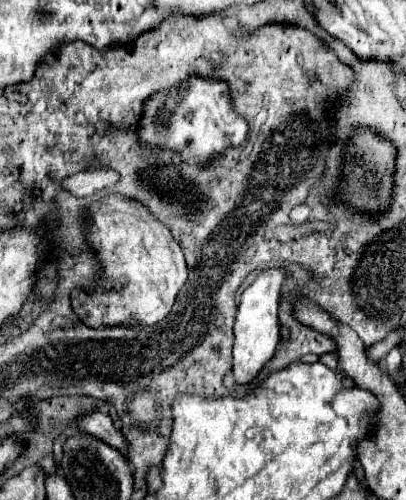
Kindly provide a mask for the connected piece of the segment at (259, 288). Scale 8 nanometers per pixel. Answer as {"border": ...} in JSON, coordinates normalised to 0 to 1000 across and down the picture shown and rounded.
{"border":[[[653,538],[633,550],[633,558],[599,582],[584,638],[579,638],[579,710],[574,710],[574,750],[584,766],[613,770],[648,730],[672,714],[692,666],[687,666],[687,638],[682,638],[682,610],[687,610],[687,578],[702,538]]]}

